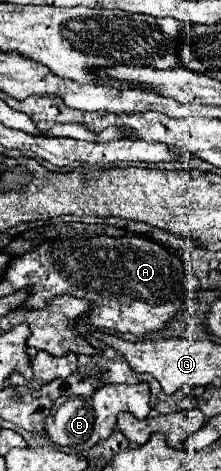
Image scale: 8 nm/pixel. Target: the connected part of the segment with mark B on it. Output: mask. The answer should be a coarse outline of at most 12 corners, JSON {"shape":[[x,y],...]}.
{"shape":[[106,384],[46,418],[50,440],[88,450],[120,412],[144,420],[150,388]]}

